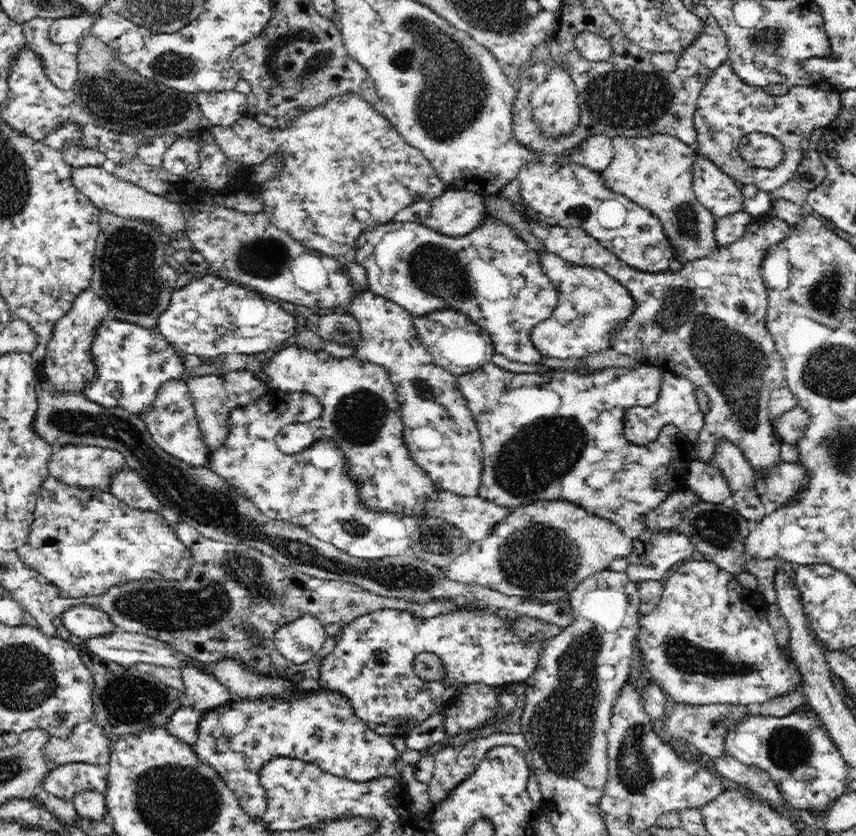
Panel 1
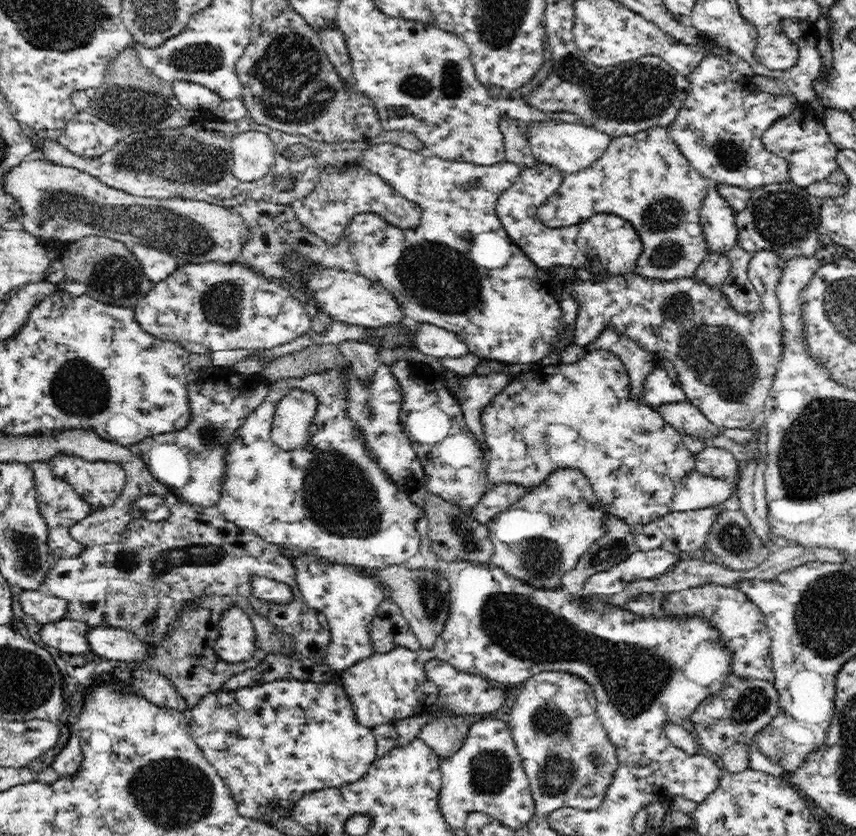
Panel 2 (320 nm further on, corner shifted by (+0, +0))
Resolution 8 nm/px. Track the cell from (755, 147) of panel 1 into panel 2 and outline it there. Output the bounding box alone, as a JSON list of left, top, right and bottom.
[760,104,838,186]

